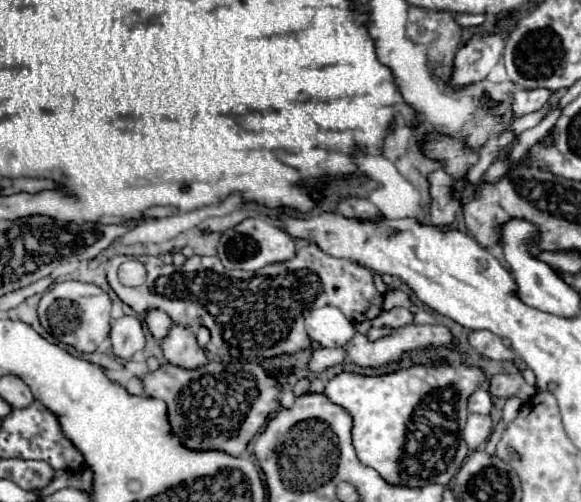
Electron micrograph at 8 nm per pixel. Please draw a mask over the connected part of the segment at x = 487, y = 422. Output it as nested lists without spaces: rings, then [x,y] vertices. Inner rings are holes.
[[[469,414],[467,426],[465,426],[465,442],[469,450],[477,450],[479,446],[483,446],[483,442],[491,436],[491,430],[493,430],[491,416]]]

